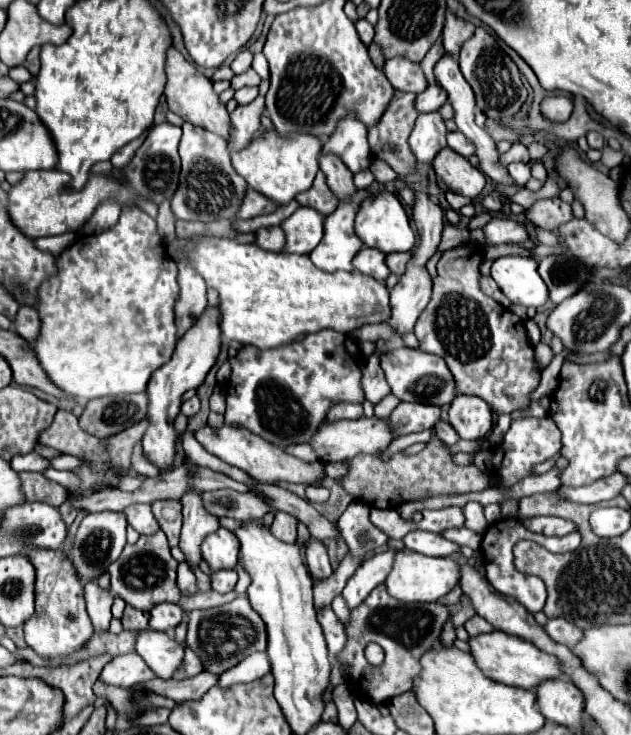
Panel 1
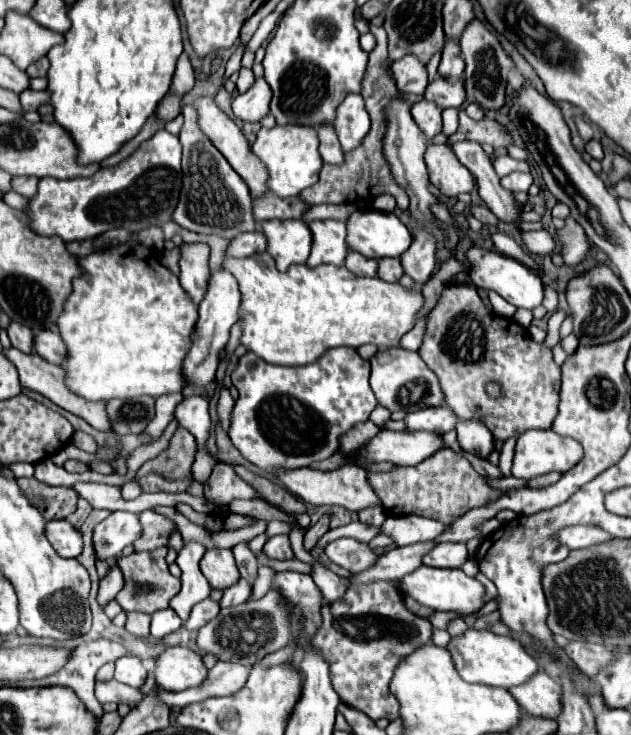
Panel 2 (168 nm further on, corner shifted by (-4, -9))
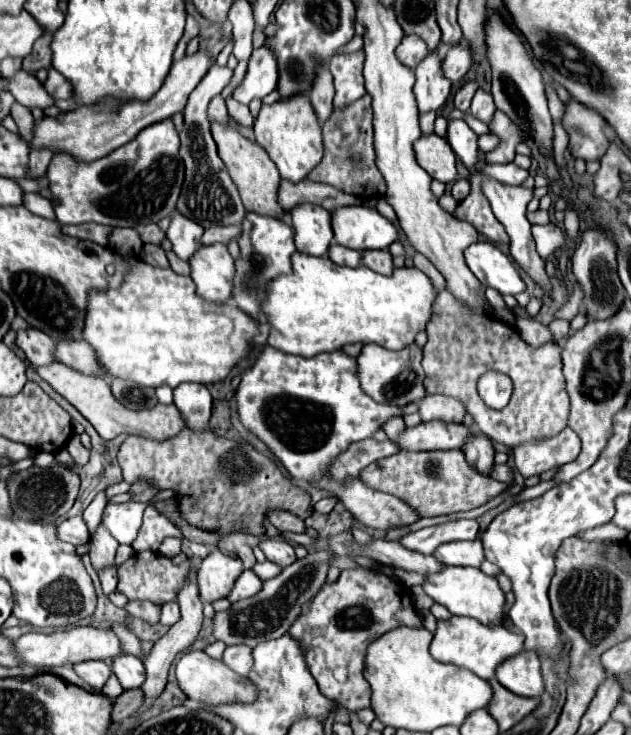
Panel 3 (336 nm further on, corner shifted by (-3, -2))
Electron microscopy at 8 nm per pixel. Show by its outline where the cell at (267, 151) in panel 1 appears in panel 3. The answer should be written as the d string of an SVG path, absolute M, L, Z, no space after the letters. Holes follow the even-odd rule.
M291 96L291 98L281 98L273 104L263 104L255 120L255 136L257 144L267 150L269 158L279 168L281 178L291 182L307 178L307 174L319 164L323 156L321 122L315 116L307 96Z

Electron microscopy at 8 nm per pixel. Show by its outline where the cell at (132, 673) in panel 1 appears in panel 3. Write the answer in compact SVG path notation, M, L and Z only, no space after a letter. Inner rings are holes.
M123 654L123 656L115 658L113 672L119 678L123 690L139 688L145 682L145 666L143 666L141 658L131 656L131 654Z

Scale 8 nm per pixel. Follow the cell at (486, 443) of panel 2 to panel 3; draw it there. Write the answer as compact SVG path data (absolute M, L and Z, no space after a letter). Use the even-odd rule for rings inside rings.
M475 434L475 436L465 444L463 452L465 452L467 464L469 464L473 470L477 470L477 472L483 474L483 476L489 476L489 472L491 472L491 468L493 468L493 454L495 454L495 450L493 450L491 440L487 440L487 436Z

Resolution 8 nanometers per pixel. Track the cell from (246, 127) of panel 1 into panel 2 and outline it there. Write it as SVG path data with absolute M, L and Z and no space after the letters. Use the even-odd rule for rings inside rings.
M256 79L254 87L248 93L234 97L232 111L244 123L258 123L270 113L270 99L272 91L268 83L264 79Z

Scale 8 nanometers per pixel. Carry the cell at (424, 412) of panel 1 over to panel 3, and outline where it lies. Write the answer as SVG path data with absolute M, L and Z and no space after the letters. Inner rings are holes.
M433 394L433 396L425 396L419 402L419 414L425 422L429 422L429 420L461 422L463 416L467 414L467 410L461 400L455 400L451 396L443 396L443 394Z

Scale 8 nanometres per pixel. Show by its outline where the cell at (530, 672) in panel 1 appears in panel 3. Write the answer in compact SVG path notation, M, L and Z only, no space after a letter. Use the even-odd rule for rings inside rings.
M451 616L449 620L437 620L437 630L429 646L429 652L435 660L467 668L477 676L481 676L483 680L491 680L495 676L495 668L503 660L519 654L521 650L523 650L523 636L519 632L513 632L505 626L487 628L473 618L461 618L461 616Z

